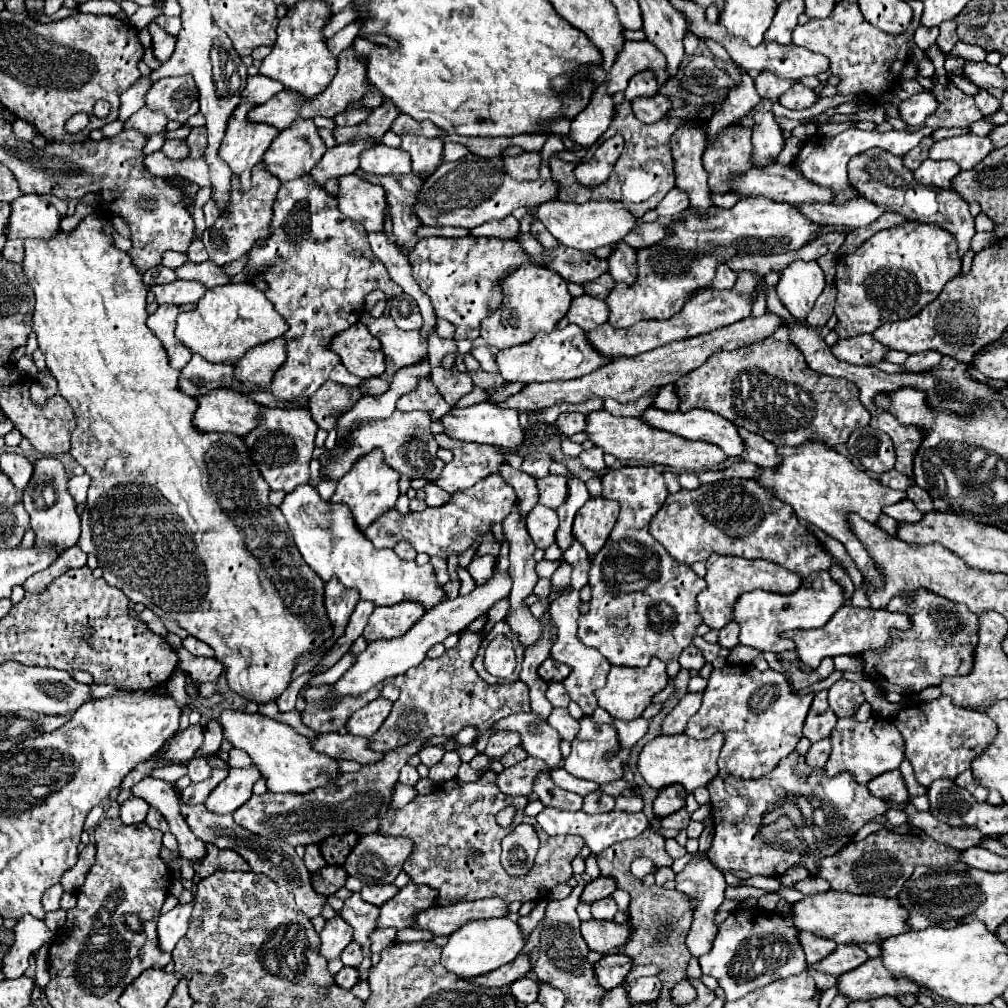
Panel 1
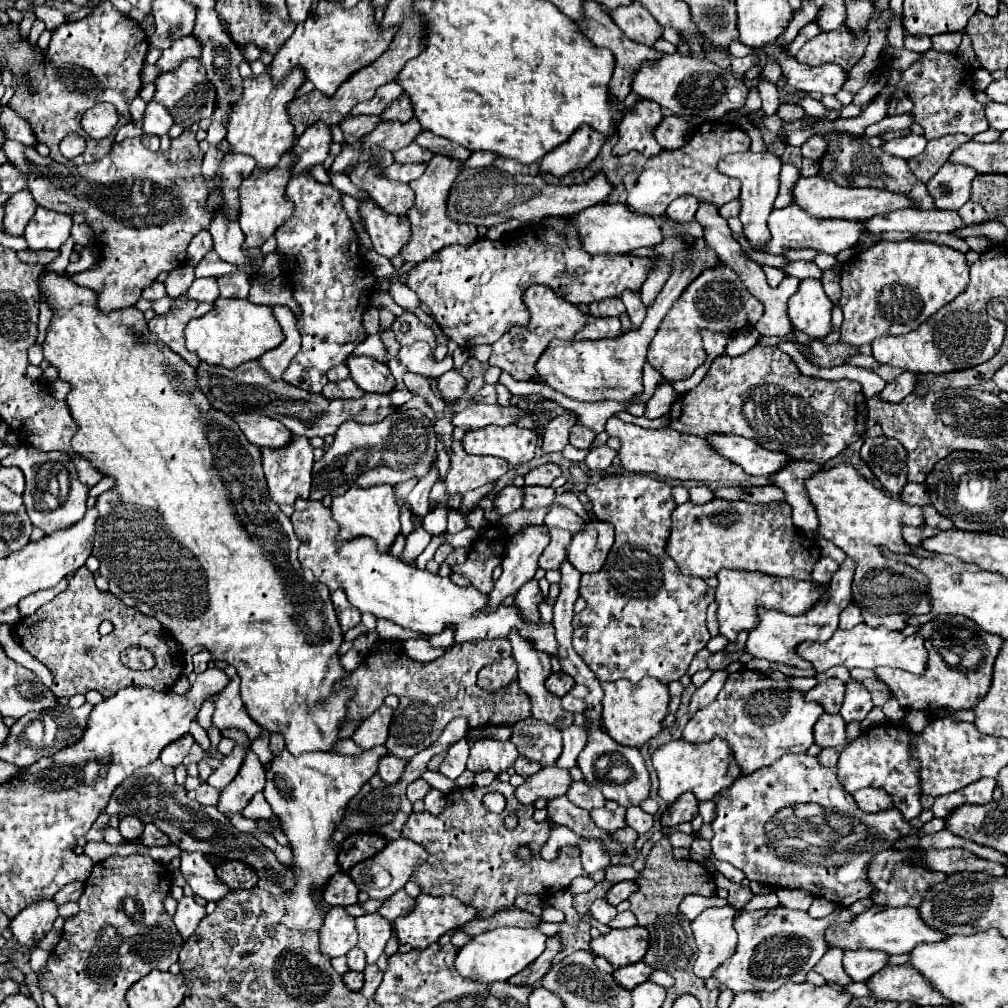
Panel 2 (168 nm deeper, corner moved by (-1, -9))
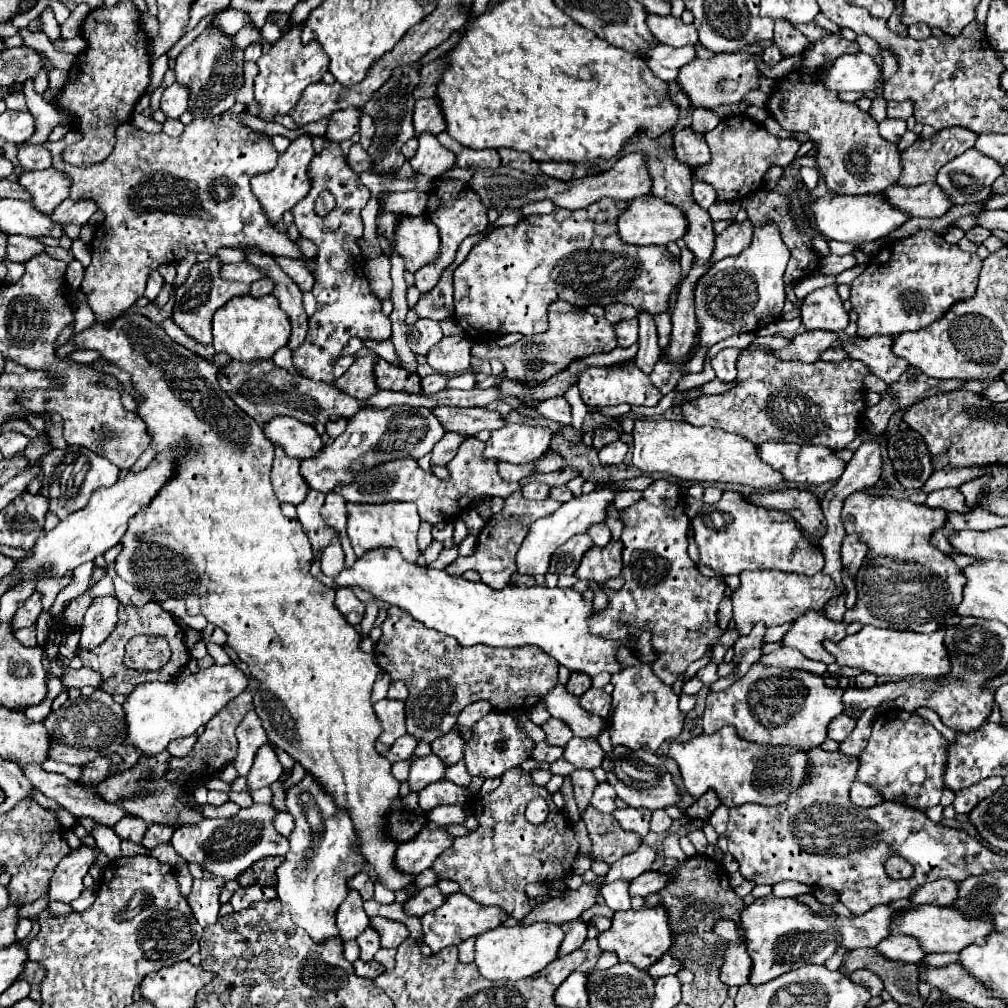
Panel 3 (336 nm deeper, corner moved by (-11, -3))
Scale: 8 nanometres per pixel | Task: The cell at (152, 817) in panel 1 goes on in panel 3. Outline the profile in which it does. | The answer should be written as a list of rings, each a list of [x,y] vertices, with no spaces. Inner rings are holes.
[[[154,823],[154,825],[148,827],[148,831],[146,831],[144,839],[142,839],[142,845],[144,845],[146,849],[154,849],[154,847],[158,847],[160,843],[168,843],[170,837],[172,837],[172,833],[174,833],[174,829],[172,829],[170,825]]]

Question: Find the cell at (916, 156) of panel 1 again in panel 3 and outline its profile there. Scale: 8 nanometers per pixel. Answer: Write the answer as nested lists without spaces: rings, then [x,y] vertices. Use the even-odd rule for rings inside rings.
[[[946,127],[928,141],[916,141],[910,149],[902,153],[902,175],[898,185],[916,187],[922,183],[936,181],[936,173],[954,157],[962,155],[966,149],[974,147],[976,133],[964,127]]]

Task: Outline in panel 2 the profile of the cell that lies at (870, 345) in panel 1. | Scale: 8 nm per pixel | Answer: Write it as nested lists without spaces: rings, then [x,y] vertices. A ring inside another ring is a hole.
[[[812,341],[810,345],[810,357],[818,367],[836,367],[844,365],[850,357],[860,355],[858,347],[850,347],[846,343],[836,343],[836,345],[822,345],[820,341]]]

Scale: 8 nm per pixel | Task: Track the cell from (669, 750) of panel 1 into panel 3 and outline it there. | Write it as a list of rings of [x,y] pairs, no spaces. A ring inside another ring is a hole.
[[[722,727],[712,735],[698,735],[686,743],[674,741],[670,757],[678,763],[684,787],[692,797],[698,799],[708,789],[714,789],[726,807],[744,803],[780,805],[812,775],[808,773],[808,755],[804,751],[784,745],[756,745],[740,739],[732,727]]]

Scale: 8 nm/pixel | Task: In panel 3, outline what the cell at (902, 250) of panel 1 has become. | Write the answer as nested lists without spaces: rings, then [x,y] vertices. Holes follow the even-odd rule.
[[[920,229],[908,239],[898,239],[892,245],[880,249],[880,253],[870,261],[868,269],[854,279],[850,303],[858,313],[858,337],[872,335],[892,335],[898,337],[906,331],[918,331],[930,323],[944,317],[944,313],[956,303],[974,297],[978,287],[978,273],[982,269],[982,259],[976,253],[966,253],[958,245],[948,245],[930,229]]]

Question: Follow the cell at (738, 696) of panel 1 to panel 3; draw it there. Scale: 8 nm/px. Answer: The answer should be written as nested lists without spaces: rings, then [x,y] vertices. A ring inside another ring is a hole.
[[[756,663],[752,665],[752,669],[740,677],[734,685],[730,685],[724,691],[710,691],[706,697],[706,711],[704,711],[704,733],[716,733],[726,725],[734,725],[738,729],[738,735],[746,741],[754,741],[754,743],[762,743],[762,745],[790,745],[802,751],[808,751],[812,747],[820,747],[826,739],[826,729],[830,725],[832,719],[836,719],[838,715],[842,715],[844,711],[844,703],[842,703],[842,689],[830,689],[824,685],[824,679],[802,671],[802,669],[780,669],[780,667],[770,667],[764,663]]]

